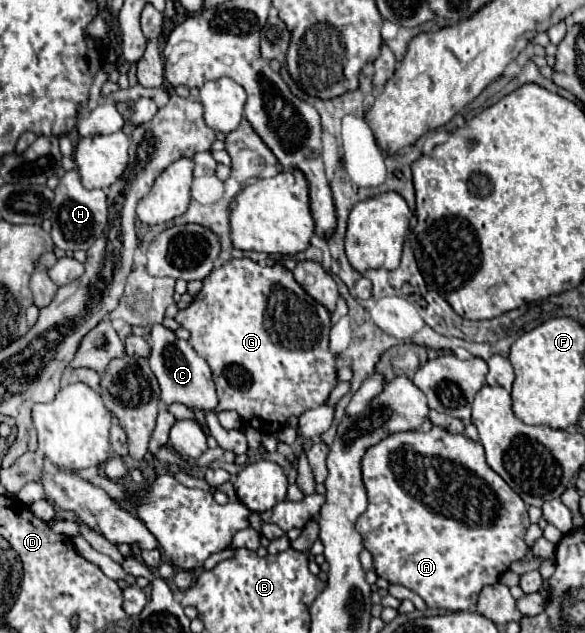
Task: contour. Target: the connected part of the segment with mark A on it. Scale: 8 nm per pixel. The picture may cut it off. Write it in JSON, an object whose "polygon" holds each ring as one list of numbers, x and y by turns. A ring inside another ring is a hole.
{"polygon":[[432,427,428,433,422,431,404,431,404,433,394,433,382,439,380,443,372,445,364,459,362,459,362,475,364,475,364,485,368,491,368,509,366,513,358,519,356,529,362,535,364,547,372,553,374,557,374,571,378,577,384,577,390,583,398,583,408,587,410,591,418,593,424,603,430,609,448,609,448,611,474,611,476,609,476,599,482,587,492,585,498,581,498,577,510,567,512,561,520,561,528,555,528,545,524,543,526,529,530,525,528,511,524,501,508,487,508,483,494,471,490,471,490,465,486,463,482,443,470,441,464,435,452,435,440,427]]}

